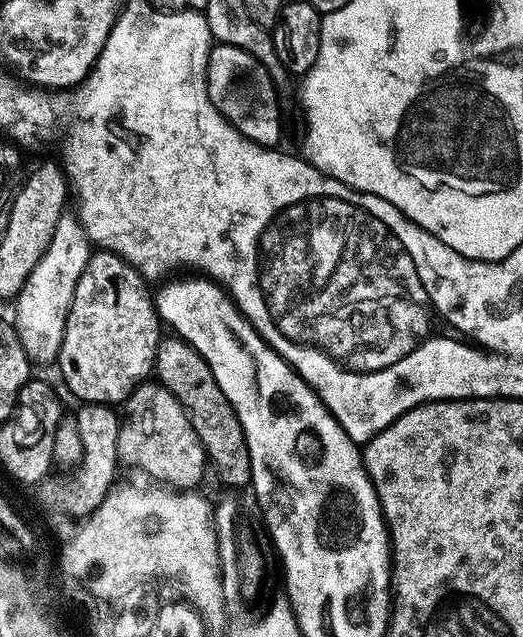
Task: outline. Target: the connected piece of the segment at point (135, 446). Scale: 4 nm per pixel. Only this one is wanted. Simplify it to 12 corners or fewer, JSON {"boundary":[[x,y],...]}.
{"boundary":[[147,380],[122,403],[120,463],[194,491],[207,453],[181,403]]}

